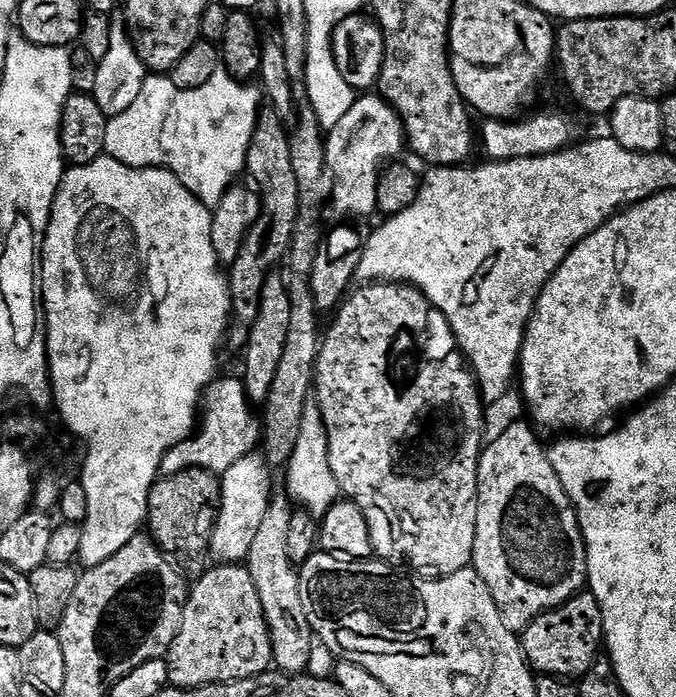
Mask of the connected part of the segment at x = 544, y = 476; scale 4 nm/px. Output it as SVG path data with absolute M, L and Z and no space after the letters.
M523 419L514 420L510 426L506 426L506 431L501 436L495 437L491 441L492 445L488 449L481 451L476 465L476 477L478 478L478 526L476 527L476 537L474 538L474 554L472 555L471 567L486 582L506 626L514 633L523 633L525 628L534 622L544 612L549 612L551 608L562 606L567 600L572 599L585 587L588 578L588 551L584 548L584 535L580 529L580 520L576 516L576 508L570 502L554 466L550 462L545 445L540 445L538 437L532 433L533 425L524 424Z

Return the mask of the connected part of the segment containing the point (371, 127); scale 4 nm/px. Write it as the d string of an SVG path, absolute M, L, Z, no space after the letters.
M364 94L357 98L350 111L342 114L338 126L327 133L324 142L328 174L332 177L331 211L336 211L340 218L360 218L356 216L375 213L381 171L405 148L404 124L396 109L379 94Z

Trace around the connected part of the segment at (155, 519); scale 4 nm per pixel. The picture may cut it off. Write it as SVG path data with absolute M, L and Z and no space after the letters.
M192 468L157 479L150 490L147 531L161 552L192 578L203 576L210 567L212 532L220 513L220 481L212 471Z

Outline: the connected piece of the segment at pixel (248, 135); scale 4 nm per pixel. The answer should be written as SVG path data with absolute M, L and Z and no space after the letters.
M224 70L216 72L214 78L206 82L206 86L198 86L198 90L182 90L174 86L167 75L152 74L144 81L138 102L134 102L130 110L122 110L122 114L109 119L104 150L126 166L168 168L182 186L193 192L206 207L215 210L228 189L237 183L236 175L245 171L261 107L261 89L255 83L237 80Z

